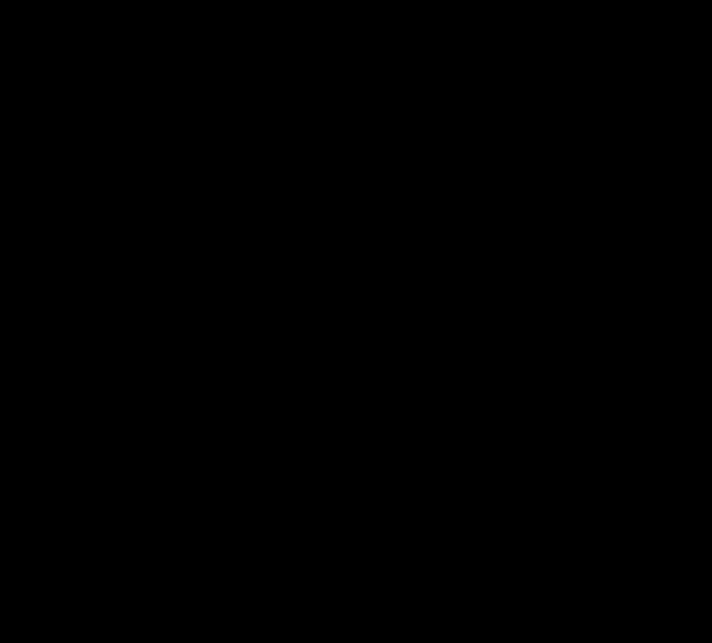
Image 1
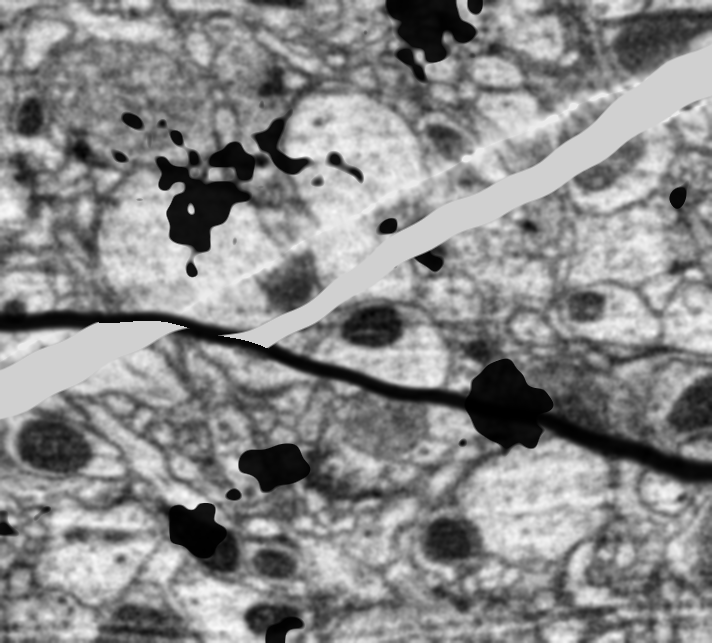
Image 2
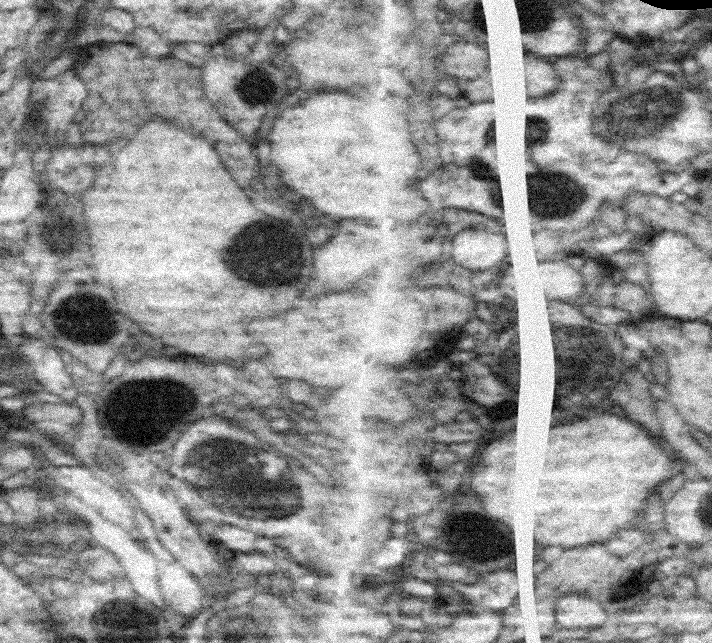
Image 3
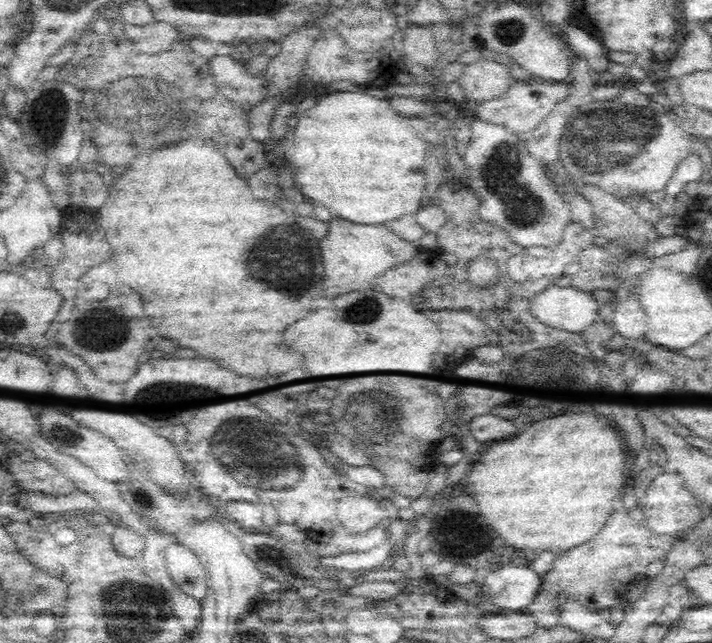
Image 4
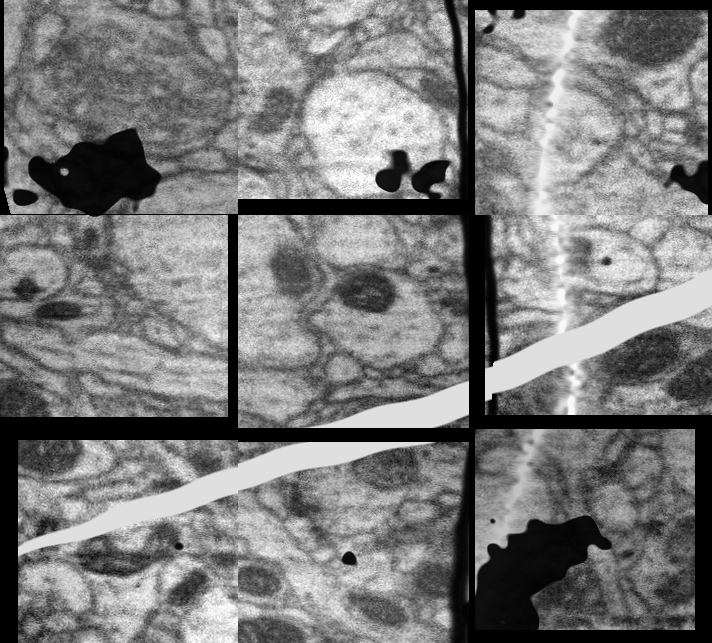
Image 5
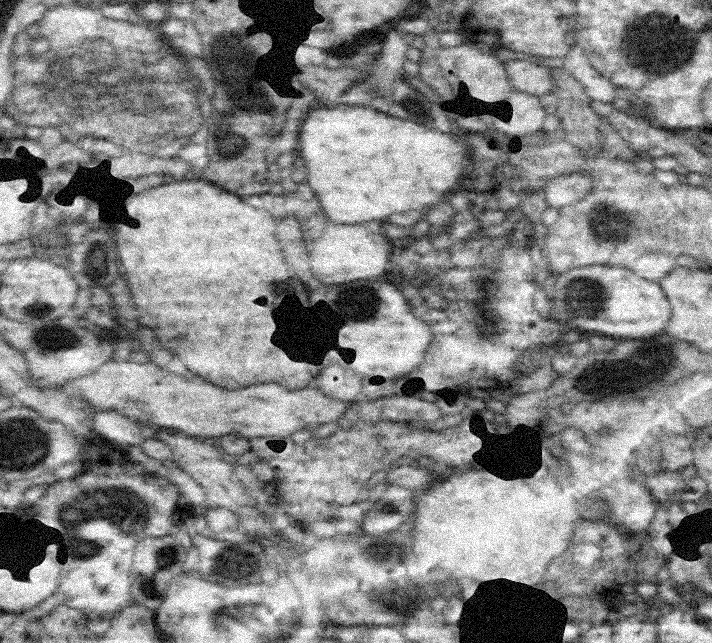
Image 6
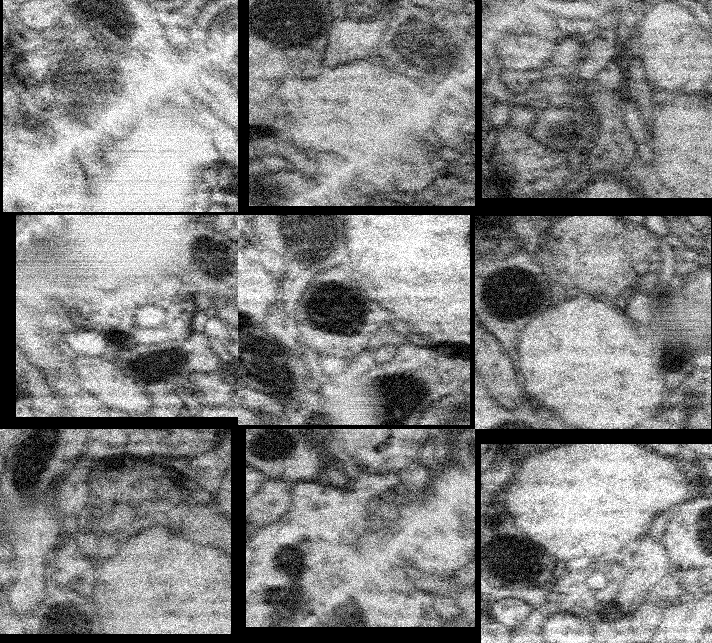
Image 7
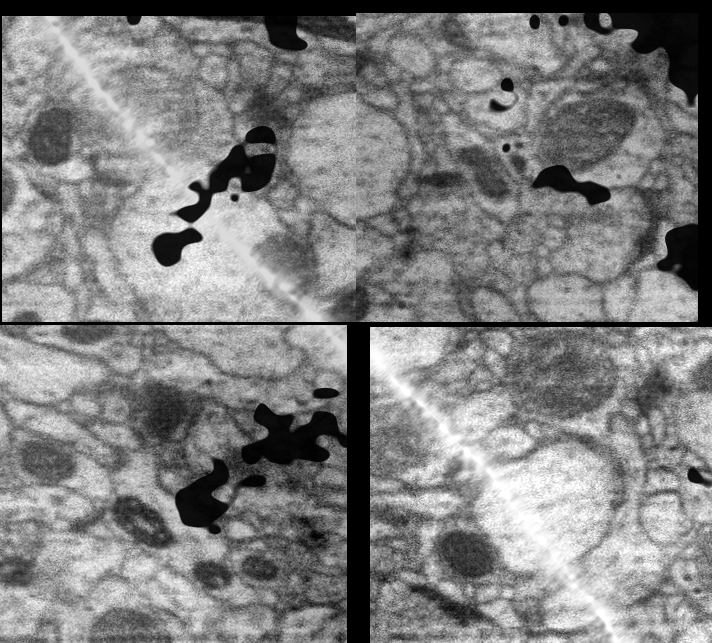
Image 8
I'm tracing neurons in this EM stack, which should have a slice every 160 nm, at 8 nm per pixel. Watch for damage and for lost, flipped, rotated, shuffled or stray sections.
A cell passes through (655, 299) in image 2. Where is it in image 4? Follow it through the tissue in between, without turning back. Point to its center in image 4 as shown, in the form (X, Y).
(629, 320)

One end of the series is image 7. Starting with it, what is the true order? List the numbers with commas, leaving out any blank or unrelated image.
7, 3, 4, 8, 2, 5, 6

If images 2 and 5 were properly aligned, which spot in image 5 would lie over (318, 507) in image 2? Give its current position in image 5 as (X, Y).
(313, 534)

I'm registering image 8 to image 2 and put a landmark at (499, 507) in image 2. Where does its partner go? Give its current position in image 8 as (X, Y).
(505, 526)

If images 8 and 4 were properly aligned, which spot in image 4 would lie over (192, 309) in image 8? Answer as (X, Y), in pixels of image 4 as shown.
(185, 300)

